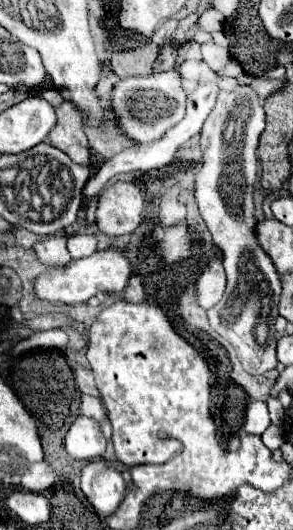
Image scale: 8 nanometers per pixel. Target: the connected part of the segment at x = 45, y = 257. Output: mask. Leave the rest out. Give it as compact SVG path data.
M57 236L57 238L43 238L35 244L35 252L43 264L49 266L65 266L71 256L67 250L69 236Z

